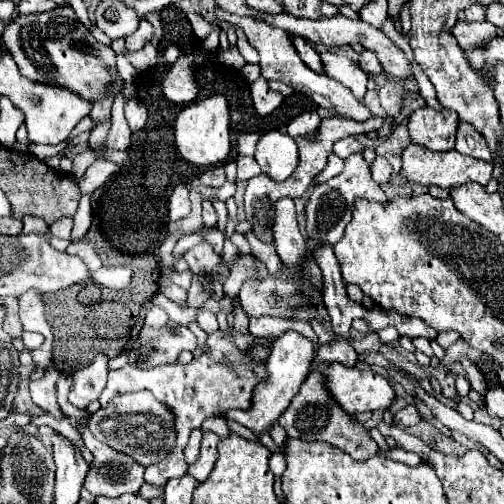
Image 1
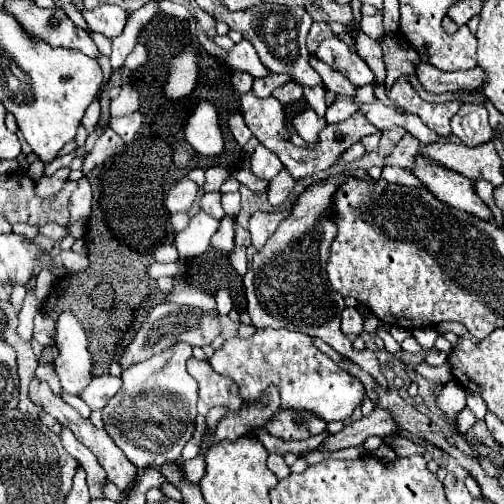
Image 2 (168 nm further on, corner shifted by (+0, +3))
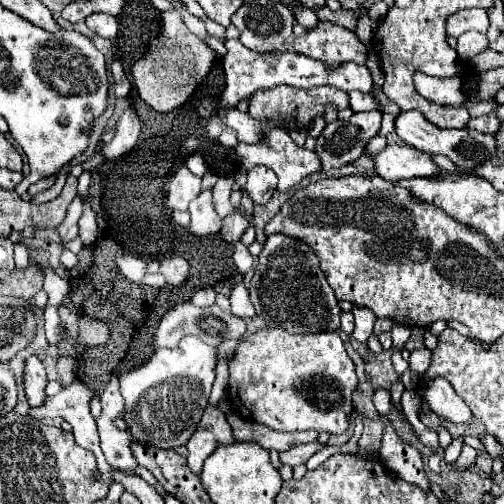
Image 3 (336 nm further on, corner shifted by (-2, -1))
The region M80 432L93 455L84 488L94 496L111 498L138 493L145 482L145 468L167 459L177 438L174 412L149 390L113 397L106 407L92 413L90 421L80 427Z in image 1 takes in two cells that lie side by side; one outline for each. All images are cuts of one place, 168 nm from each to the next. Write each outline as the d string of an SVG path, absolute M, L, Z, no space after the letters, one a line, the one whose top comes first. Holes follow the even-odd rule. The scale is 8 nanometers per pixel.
M149 390L126 392L113 397L106 407L92 413L90 421L86 424L99 442L119 451L120 454L129 455L133 462L139 463L144 468L163 462L176 445L175 414L167 403L161 403Z
M86 423L80 427L80 432L86 448L93 455L84 488L94 496L111 498L138 493L145 482L145 468L133 462L129 455L120 454L99 442Z

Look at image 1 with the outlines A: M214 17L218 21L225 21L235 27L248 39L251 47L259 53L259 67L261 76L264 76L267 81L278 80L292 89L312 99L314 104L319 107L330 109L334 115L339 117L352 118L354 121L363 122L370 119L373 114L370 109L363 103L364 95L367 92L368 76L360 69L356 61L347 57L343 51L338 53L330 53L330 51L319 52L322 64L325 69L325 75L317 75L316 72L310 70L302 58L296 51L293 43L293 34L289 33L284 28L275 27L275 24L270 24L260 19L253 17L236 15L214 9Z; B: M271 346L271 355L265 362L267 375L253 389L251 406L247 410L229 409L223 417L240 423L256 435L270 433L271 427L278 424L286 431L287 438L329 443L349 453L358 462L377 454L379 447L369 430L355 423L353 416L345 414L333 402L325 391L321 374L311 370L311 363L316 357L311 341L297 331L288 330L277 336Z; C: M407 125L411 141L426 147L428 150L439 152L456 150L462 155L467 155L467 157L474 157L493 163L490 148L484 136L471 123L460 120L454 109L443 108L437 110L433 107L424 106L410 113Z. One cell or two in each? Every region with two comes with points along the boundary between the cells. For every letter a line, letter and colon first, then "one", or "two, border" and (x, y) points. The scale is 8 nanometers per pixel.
A: two, border (325, 73), (327, 76), (341, 82), (362, 101)
B: two, border (311, 370), (299, 385), (289, 404), (279, 415), (277, 423)
C: two, border (460, 120), (456, 127), (455, 149)

